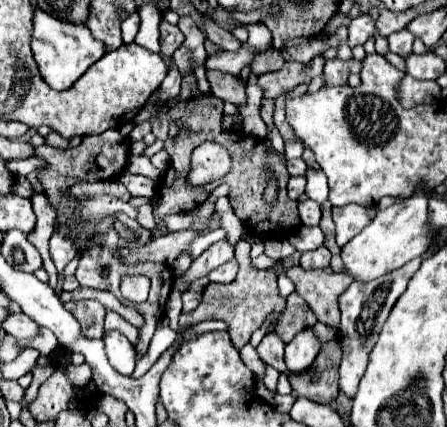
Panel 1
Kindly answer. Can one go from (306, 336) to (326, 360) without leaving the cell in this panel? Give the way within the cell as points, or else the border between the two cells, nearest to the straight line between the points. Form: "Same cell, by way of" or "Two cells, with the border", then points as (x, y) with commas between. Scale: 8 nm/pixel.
Two cells, with the border (288, 374), (304, 375), (313, 366), (313, 363), (317, 360), (317, 355), (319, 355), (322, 346)

